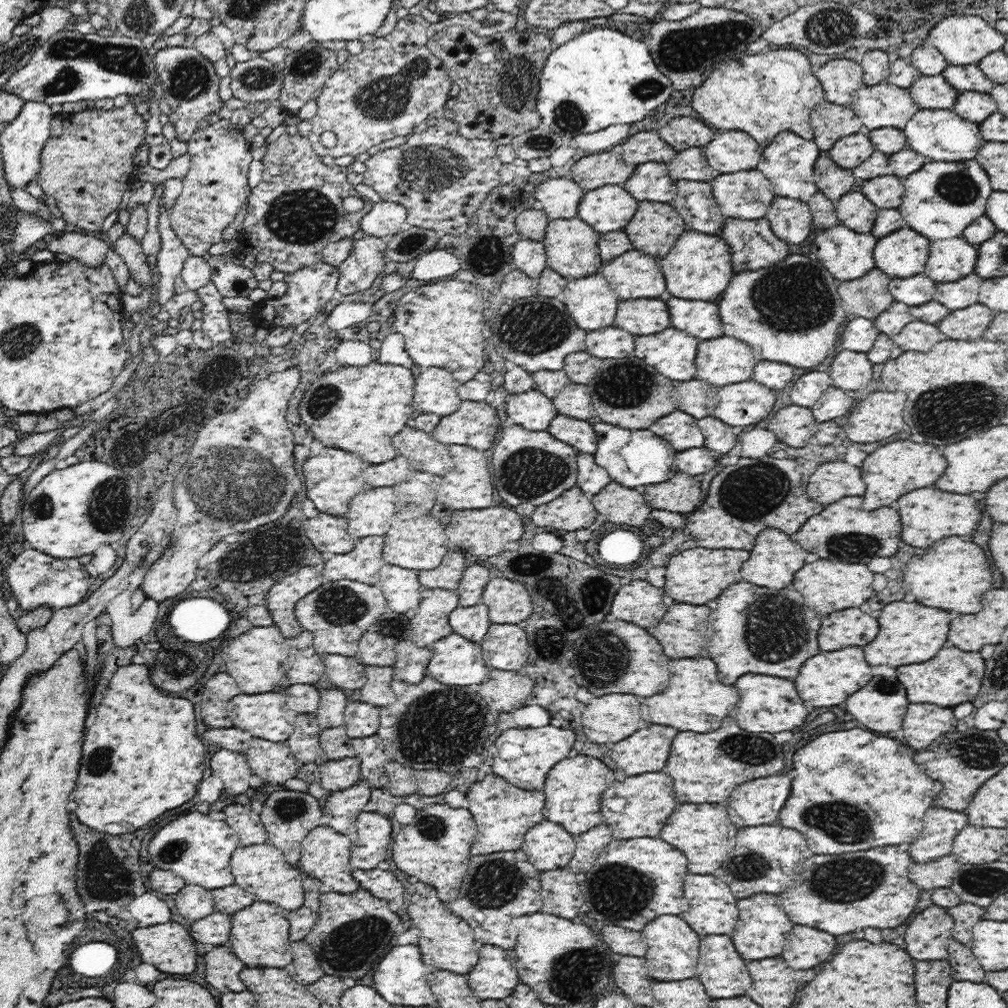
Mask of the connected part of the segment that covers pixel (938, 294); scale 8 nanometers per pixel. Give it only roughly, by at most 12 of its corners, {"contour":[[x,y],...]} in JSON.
{"contour":[[974,272],[936,283],[933,299],[951,311],[979,302],[983,280]]}

